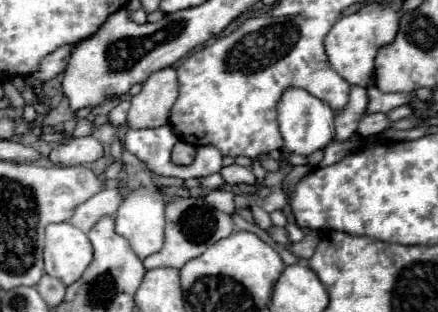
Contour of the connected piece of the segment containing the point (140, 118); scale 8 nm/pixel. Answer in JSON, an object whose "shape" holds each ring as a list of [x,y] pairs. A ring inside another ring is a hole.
{"shape":[[[163,68],[155,72],[143,84],[141,92],[131,98],[131,108],[127,114],[129,128],[159,128],[167,124],[177,94],[179,82],[175,68]]]}

